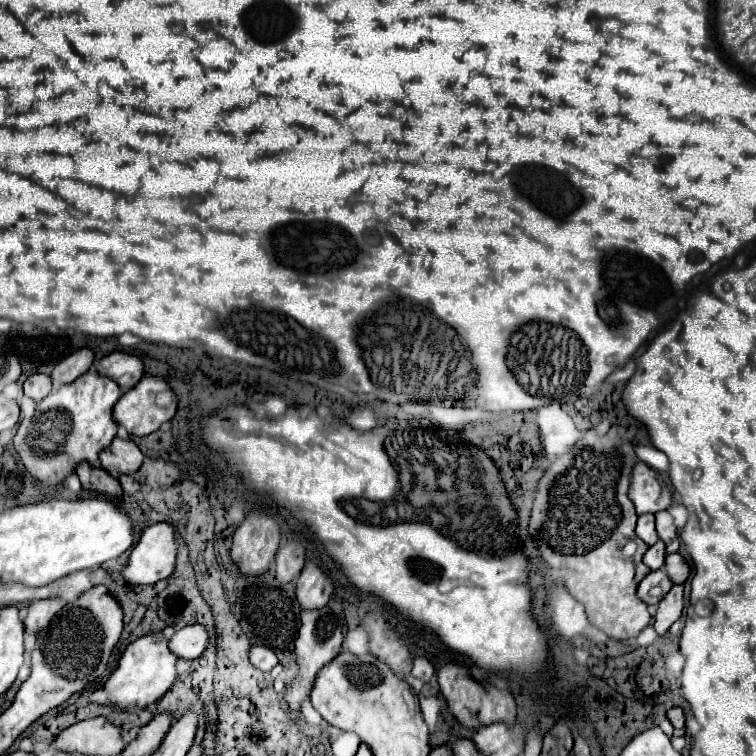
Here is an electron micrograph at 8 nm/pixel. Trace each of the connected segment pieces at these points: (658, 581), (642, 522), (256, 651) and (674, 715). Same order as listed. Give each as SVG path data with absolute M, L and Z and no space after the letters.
M654 570L640 582L638 596L646 604L658 604L668 594L670 588L672 588L672 582L668 574L664 570Z
M642 514L638 516L638 524L636 524L636 534L648 544L656 544L658 542L658 534L654 528L654 514Z
M252 646L252 648L250 648L250 662L252 662L258 670L262 670L262 672L270 672L270 670L278 664L278 658L276 658L276 654L274 654L270 648L266 648L266 646Z
M670 708L668 720L674 726L674 736L684 736L684 710L682 708Z

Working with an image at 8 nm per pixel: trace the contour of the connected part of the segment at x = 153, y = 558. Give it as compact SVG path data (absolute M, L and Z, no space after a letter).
M166 522L142 530L134 544L122 576L128 584L156 584L174 572L176 540L174 528Z

